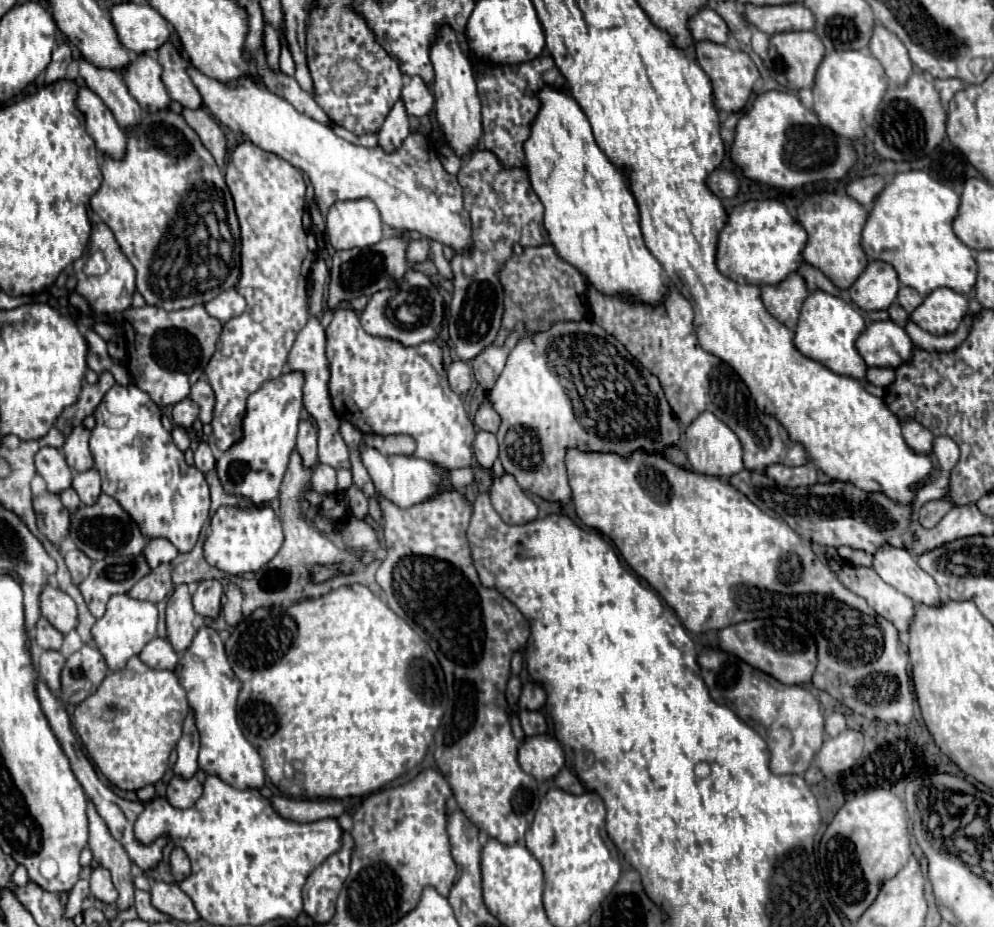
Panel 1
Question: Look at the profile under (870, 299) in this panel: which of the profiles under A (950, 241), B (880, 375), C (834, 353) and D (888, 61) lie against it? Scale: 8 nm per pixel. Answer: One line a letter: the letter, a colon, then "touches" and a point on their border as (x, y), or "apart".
A: touches (891, 266)
B: apart
C: touches (855, 306)
D: apart

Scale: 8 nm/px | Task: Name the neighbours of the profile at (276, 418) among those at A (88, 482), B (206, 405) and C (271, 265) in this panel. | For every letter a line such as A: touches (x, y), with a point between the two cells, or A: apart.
A: apart
B: apart
C: touches (245, 410)

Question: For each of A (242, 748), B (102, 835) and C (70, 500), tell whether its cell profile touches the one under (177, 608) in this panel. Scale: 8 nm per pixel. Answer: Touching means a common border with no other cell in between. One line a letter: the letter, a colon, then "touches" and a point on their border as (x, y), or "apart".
A: touches (191, 641)
B: apart
C: apart

